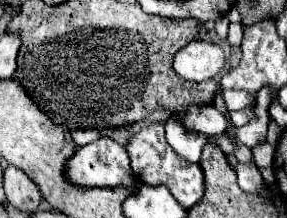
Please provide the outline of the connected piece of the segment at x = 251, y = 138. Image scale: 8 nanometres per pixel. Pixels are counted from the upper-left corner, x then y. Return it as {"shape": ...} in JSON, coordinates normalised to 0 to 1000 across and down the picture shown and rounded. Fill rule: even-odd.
{"shape":[[[889,532],[868,569],[854,578],[819,578],[819,624],[868,679],[895,670],[902,651],[923,651],[930,624],[930,578],[937,578],[937,532]]]}

